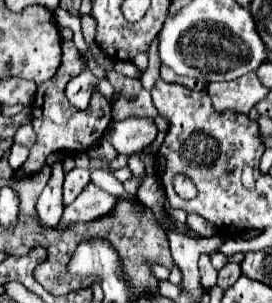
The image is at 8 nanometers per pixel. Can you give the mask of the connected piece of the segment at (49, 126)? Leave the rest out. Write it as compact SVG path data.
M73 40L62 41L61 47L62 59L56 76L50 78L48 82L40 84L40 86L38 86L38 92L36 92L36 106L42 110L42 116L40 116L40 122L32 122L38 140L36 140L36 144L30 148L28 160L22 164L22 170L24 170L26 174L38 172L38 170L46 164L46 158L48 158L52 152L58 152L58 150L86 152L90 146L94 146L98 140L102 140L102 136L106 134L106 130L108 130L108 126L110 126L110 122L112 122L112 104L99 92L94 92L88 108L82 110L82 112L76 110L76 108L66 100L64 88L66 88L66 84L70 82L70 78L74 78L74 76L80 74L82 63L80 61L80 52L76 48Z

